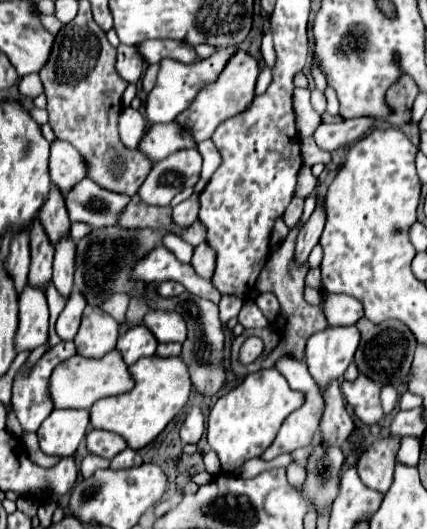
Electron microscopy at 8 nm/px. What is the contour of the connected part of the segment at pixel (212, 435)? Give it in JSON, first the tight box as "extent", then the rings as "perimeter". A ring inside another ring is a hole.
{"extent":[208,369,304,471],"perimeter":[[[272,369],[250,373],[236,389],[222,395],[208,417],[208,443],[218,453],[224,471],[236,471],[244,461],[260,457],[274,441],[282,421],[304,403],[304,393],[290,389],[286,377]]]}

